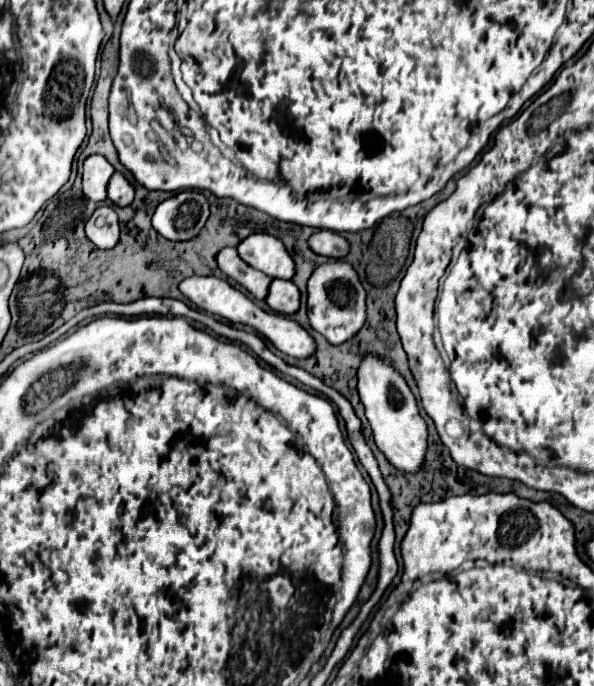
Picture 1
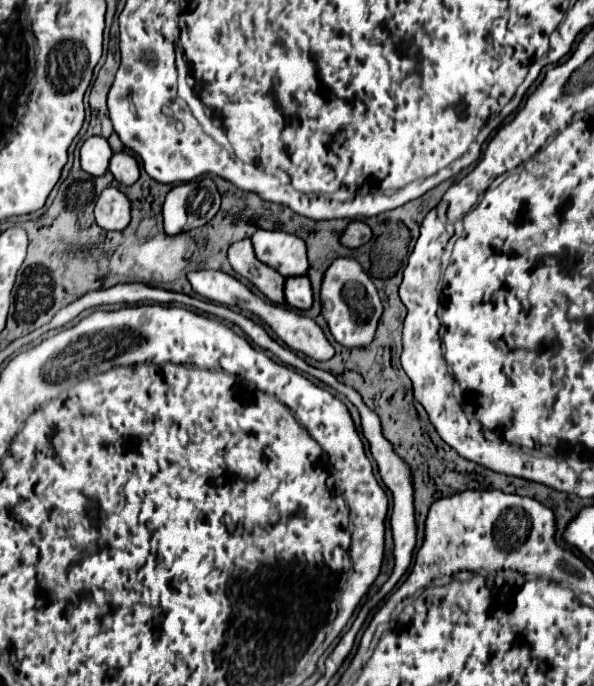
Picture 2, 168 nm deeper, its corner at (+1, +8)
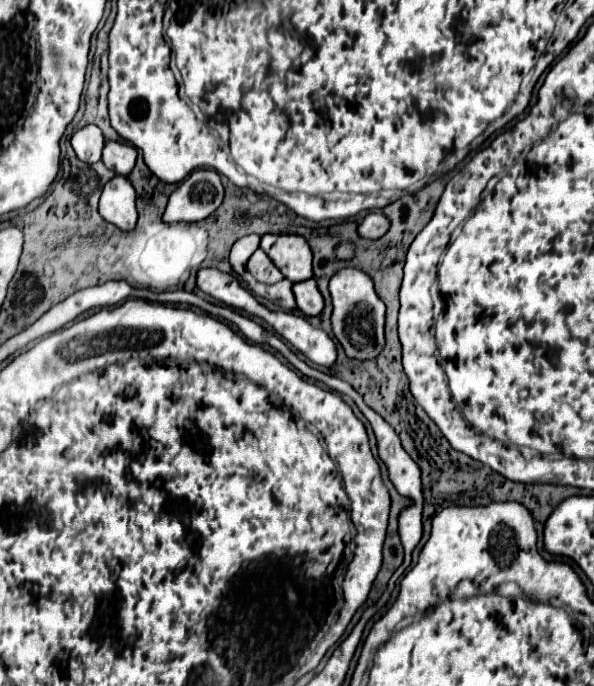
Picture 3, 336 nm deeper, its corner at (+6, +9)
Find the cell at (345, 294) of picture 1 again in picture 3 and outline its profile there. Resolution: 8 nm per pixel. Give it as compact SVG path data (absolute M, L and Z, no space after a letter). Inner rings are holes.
M342 267L330 279L330 297L332 297L332 333L344 347L346 355L352 359L374 359L384 347L384 313L386 307L374 291L372 279L356 269Z

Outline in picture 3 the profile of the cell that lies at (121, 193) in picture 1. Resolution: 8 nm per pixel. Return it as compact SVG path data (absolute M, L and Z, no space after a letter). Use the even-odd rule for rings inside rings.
M108 141L102 151L102 163L116 175L128 175L136 163L136 149L118 141Z

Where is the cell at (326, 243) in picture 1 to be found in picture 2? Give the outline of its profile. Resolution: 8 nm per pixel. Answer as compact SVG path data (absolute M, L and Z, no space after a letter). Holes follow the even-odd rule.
M351 222L351 224L347 226L341 242L343 242L345 246L349 246L349 248L359 248L359 246L363 246L365 242L369 242L371 236L373 236L373 234L371 234L371 228L369 228L365 222Z

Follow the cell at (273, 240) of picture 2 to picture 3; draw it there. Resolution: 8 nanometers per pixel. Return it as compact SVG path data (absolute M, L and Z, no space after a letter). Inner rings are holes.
M262 235L260 249L292 283L312 277L312 251L300 235Z

